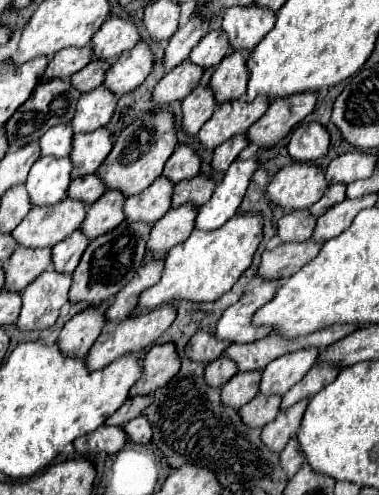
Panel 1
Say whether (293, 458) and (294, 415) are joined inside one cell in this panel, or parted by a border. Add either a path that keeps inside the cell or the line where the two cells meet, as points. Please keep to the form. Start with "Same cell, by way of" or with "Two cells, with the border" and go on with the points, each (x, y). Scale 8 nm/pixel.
Two cells, with the border (279, 455), (280, 452), (282, 452), (282, 450), (286, 447), (286, 444), (293, 437), (296, 437)

